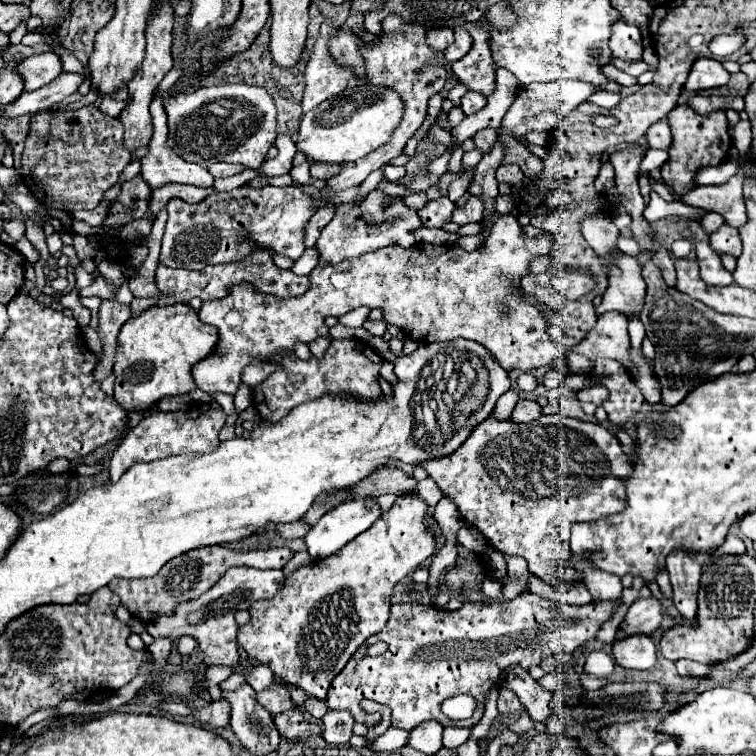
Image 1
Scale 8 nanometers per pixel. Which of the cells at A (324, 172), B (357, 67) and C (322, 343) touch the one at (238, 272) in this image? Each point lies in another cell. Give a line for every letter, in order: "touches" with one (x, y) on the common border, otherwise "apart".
A: apart
B: apart
C: apart

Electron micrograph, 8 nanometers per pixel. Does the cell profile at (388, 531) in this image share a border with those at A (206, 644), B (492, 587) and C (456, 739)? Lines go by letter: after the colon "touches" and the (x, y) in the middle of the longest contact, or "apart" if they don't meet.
A: touches (266, 598)
B: apart
C: apart

